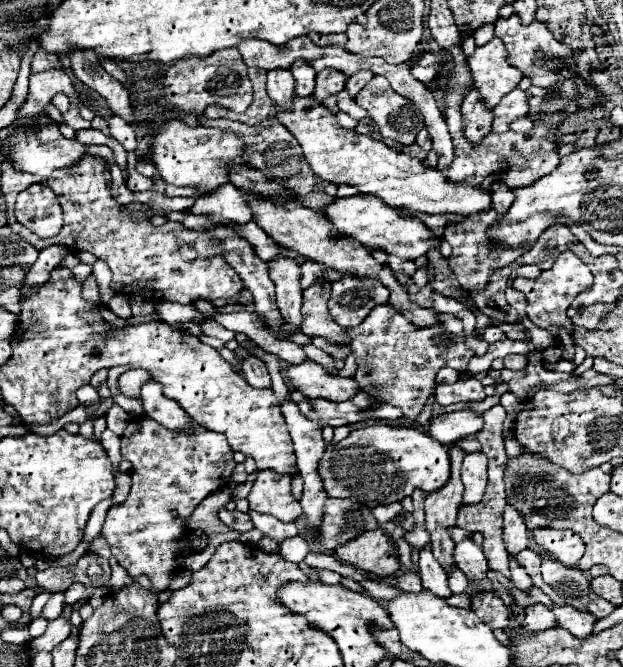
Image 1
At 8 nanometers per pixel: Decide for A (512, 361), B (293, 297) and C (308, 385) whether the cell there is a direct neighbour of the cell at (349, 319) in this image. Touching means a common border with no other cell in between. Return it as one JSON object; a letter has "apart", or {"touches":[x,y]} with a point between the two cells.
{"A":"apart","B":"apart","C":"apart"}

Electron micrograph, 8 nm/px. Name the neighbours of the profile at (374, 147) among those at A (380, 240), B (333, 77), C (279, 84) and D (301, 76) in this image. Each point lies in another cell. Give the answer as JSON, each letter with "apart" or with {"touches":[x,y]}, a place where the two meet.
{"A":{"touches":[379,199]},"B":{"touches":[315,99]},"C":{"touches":[289,108]},"D":{"touches":[302,96]}}

